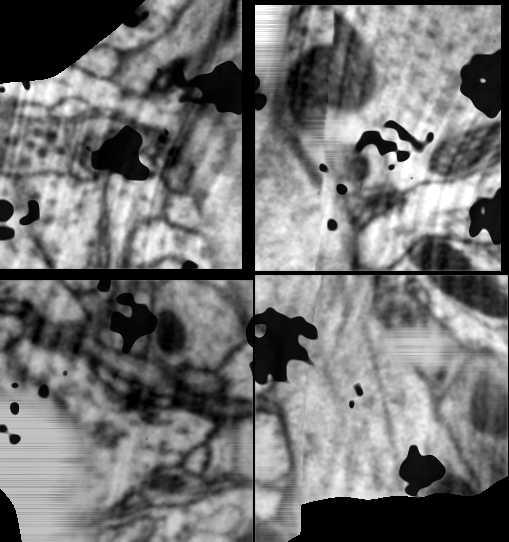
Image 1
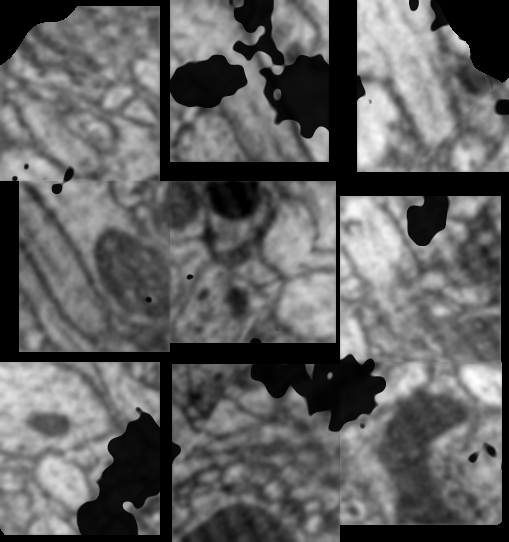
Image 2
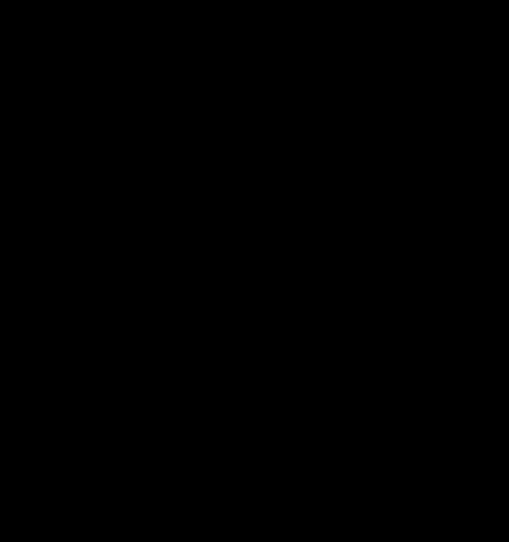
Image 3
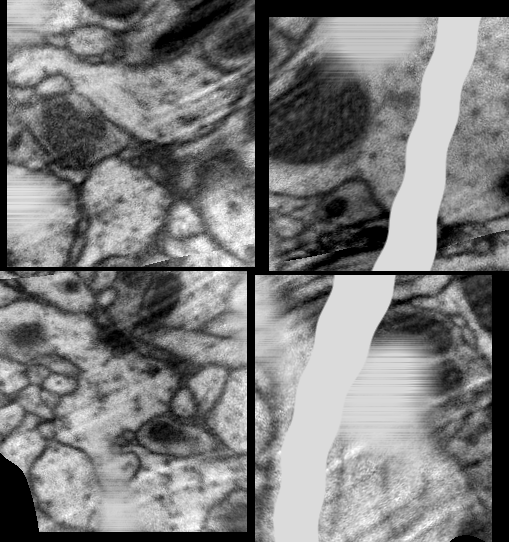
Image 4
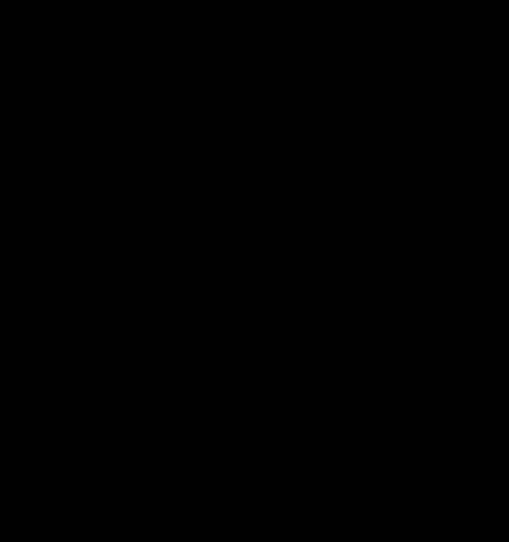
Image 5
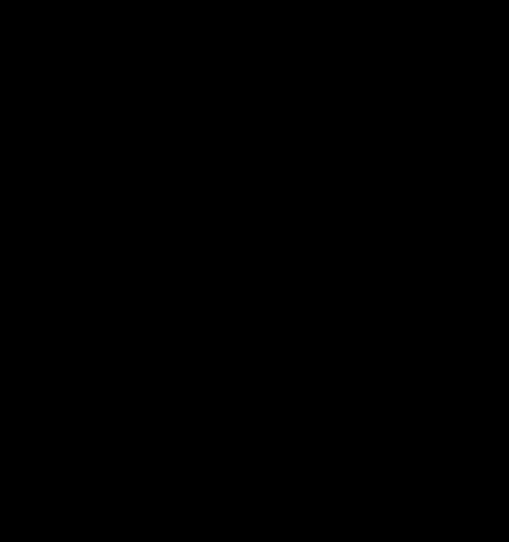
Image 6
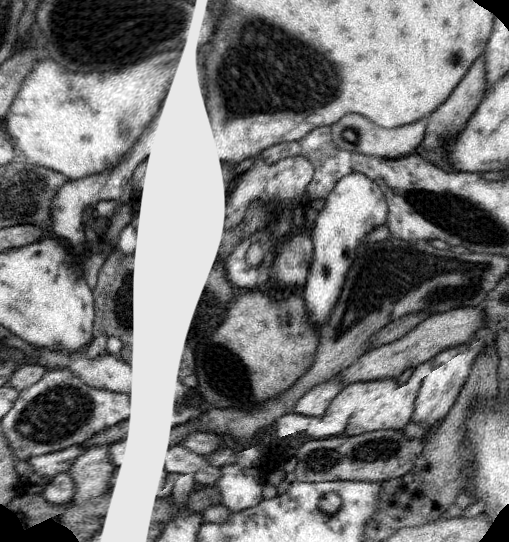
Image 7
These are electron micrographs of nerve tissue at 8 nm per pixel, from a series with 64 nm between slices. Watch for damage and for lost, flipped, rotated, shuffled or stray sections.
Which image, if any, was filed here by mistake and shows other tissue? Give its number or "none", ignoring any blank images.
2

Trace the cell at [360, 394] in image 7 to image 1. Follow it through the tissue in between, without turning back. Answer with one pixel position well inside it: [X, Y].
[262, 457]

